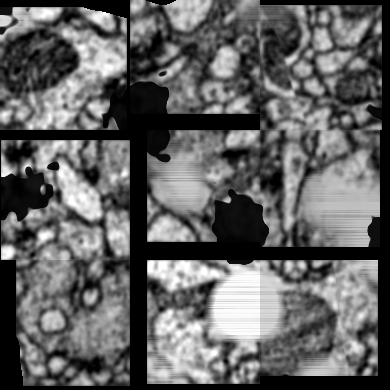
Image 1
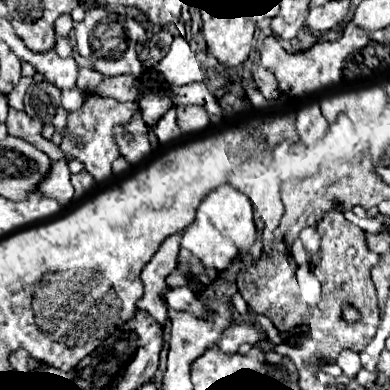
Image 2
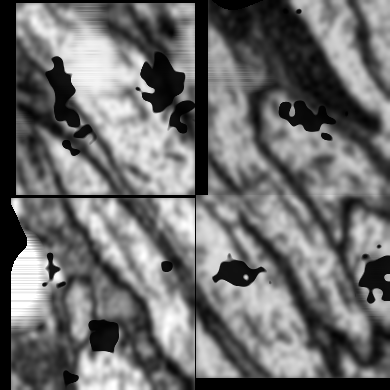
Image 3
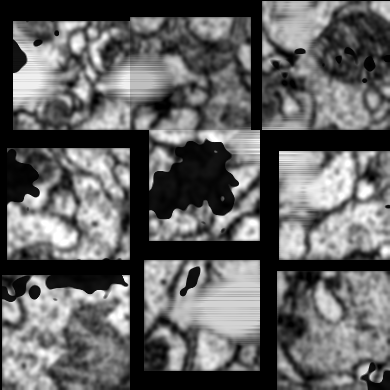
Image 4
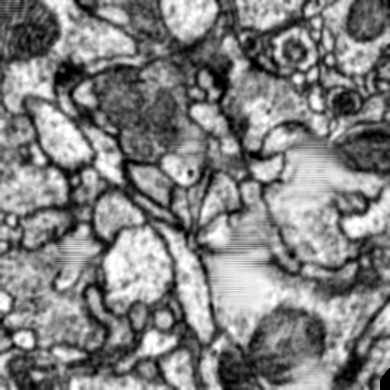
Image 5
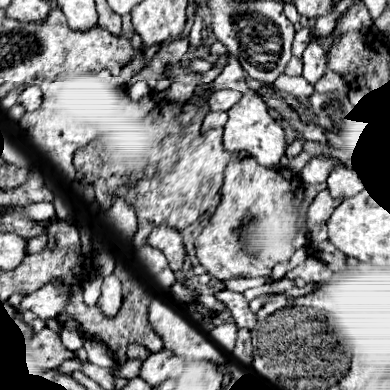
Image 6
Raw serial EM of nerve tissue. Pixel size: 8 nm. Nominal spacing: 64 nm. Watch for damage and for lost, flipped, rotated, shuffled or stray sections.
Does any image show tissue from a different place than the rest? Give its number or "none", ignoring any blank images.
3

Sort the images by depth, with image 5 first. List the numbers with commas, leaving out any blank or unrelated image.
5, 4, 2, 1, 6

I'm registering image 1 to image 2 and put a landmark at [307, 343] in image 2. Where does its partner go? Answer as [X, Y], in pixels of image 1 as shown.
[86, 374]

